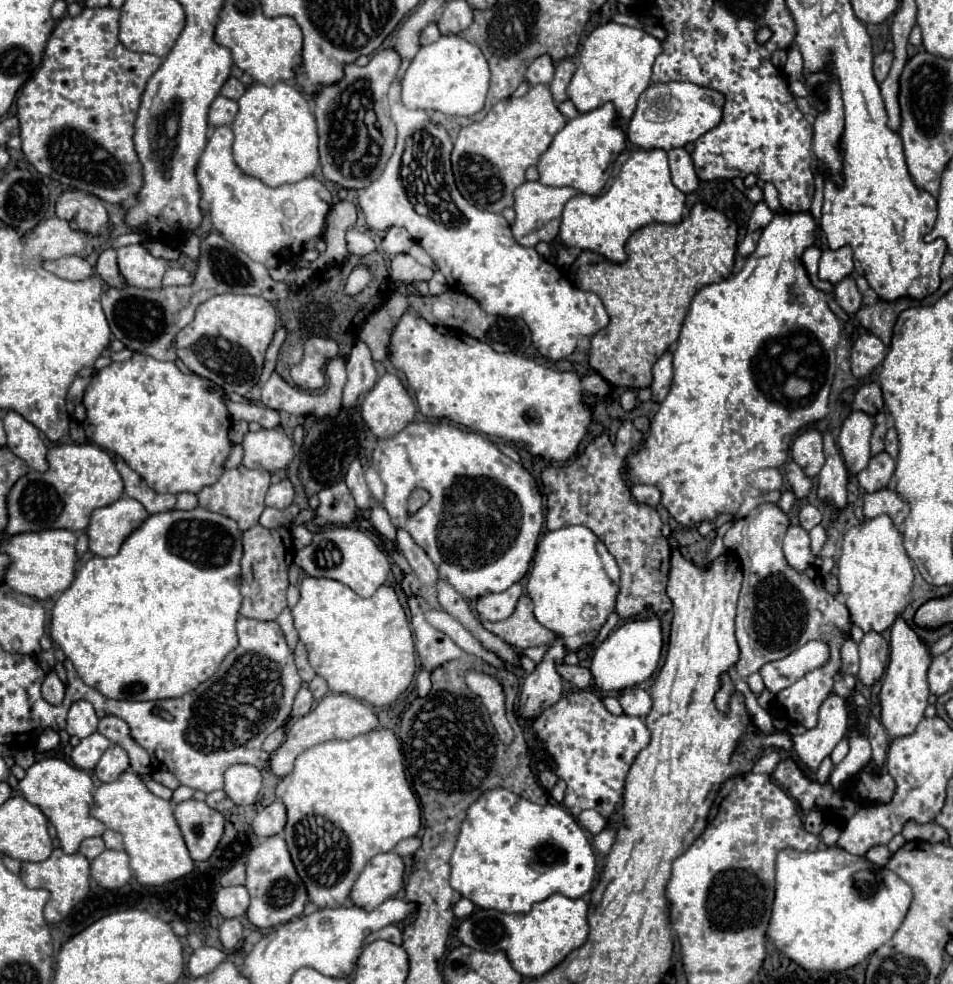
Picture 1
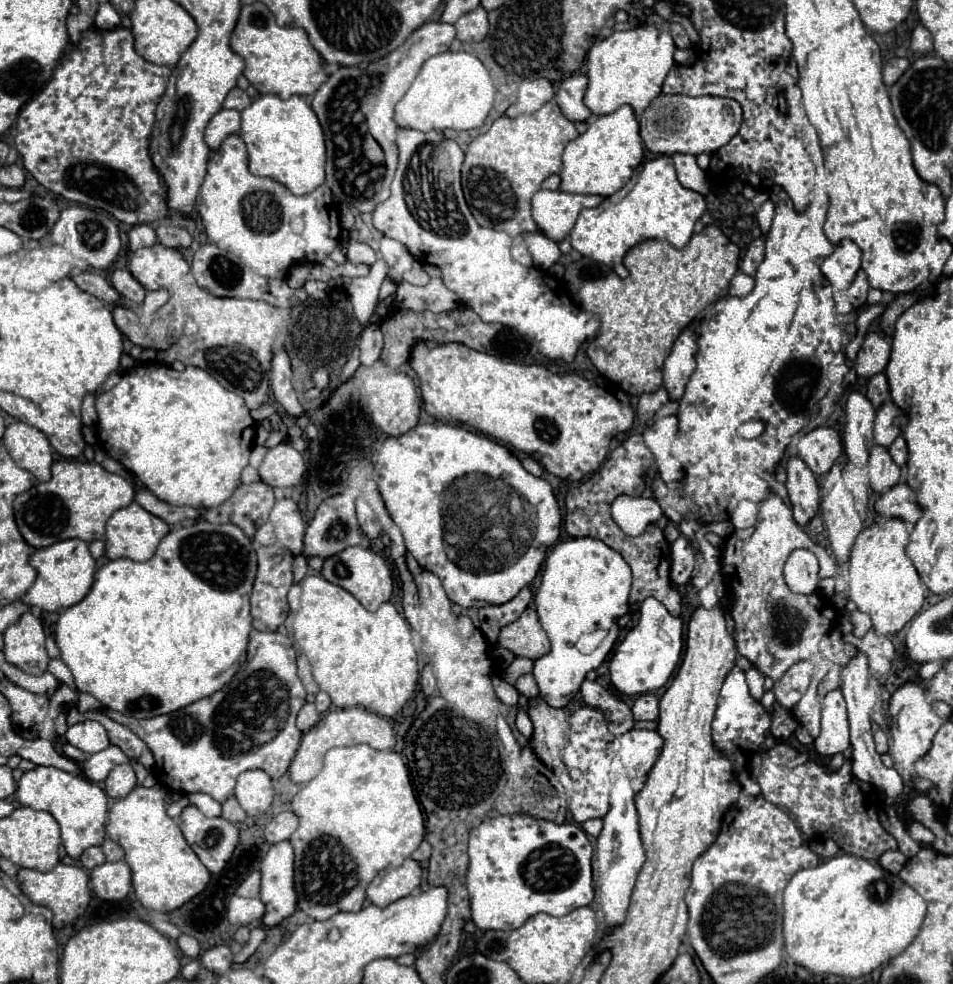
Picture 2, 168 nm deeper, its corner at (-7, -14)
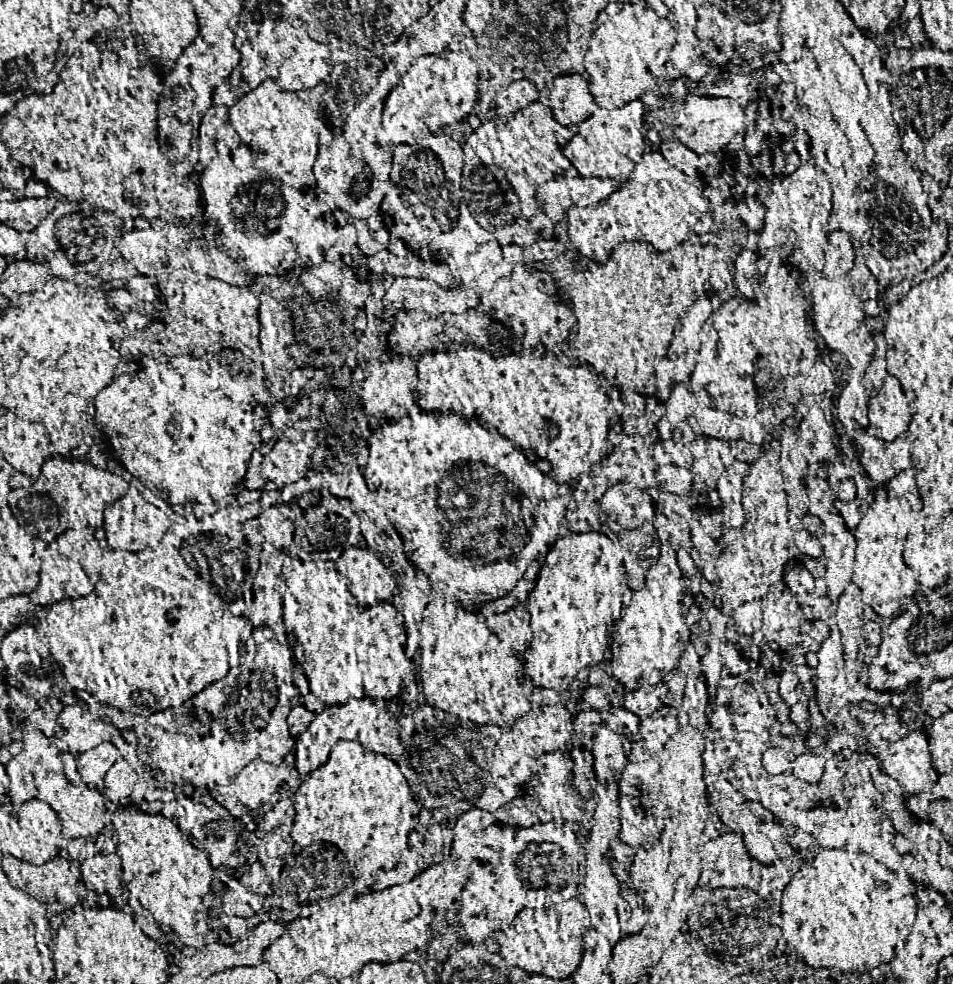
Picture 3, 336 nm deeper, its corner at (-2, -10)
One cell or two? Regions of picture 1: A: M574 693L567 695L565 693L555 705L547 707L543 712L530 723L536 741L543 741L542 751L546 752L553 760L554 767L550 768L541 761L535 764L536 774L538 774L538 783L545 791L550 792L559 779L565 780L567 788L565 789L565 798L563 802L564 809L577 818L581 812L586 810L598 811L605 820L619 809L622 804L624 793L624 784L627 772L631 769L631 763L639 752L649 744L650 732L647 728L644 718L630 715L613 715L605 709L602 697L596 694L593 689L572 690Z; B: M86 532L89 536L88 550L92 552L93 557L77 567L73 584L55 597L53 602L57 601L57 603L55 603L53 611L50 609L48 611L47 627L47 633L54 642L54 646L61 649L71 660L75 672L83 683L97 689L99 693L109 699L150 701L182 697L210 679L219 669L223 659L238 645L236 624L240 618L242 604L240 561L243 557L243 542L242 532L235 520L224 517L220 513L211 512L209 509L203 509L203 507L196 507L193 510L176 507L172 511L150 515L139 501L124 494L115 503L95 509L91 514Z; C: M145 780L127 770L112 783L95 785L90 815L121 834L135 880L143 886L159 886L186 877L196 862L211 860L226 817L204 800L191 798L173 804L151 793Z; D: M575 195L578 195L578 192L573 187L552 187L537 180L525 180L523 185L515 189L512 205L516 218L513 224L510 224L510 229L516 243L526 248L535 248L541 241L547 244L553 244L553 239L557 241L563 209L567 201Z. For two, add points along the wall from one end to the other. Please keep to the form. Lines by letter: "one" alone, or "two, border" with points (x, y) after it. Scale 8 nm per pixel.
A: one
B: two, border (150, 515), (122, 543), (118, 551), (113, 555), (99, 556), (95, 554), (93, 556)
C: two, border (174, 804), (174, 818), (191, 860), (194, 863)
D: one

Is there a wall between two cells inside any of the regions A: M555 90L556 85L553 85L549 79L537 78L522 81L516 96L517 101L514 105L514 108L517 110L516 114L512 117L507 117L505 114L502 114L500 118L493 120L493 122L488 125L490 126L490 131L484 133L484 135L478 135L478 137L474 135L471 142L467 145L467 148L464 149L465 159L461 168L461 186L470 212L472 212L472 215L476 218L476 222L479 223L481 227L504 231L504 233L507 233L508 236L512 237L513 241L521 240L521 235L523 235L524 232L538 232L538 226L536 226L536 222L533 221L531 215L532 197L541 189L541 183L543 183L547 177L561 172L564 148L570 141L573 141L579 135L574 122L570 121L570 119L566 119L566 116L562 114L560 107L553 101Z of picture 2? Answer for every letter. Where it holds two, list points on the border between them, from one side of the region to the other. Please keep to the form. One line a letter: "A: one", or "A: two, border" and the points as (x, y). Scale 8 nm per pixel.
A: two, border (552, 100), (548, 100), (531, 112), (516, 113)

